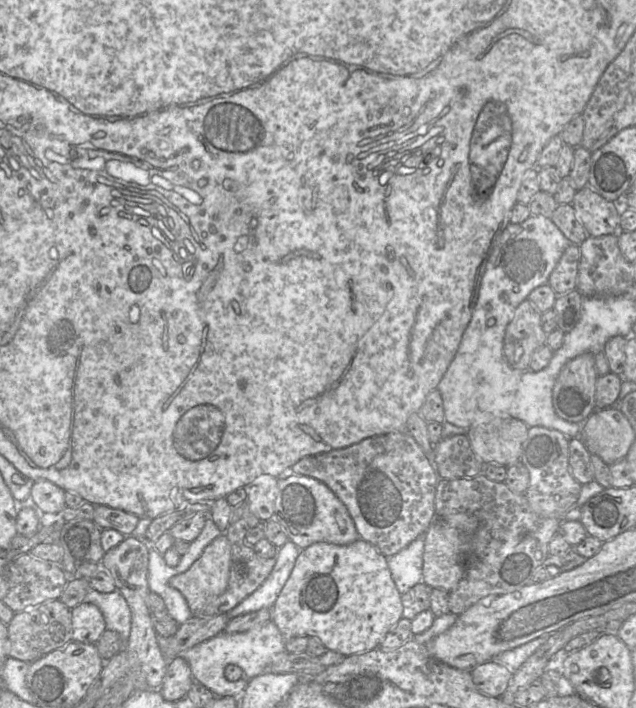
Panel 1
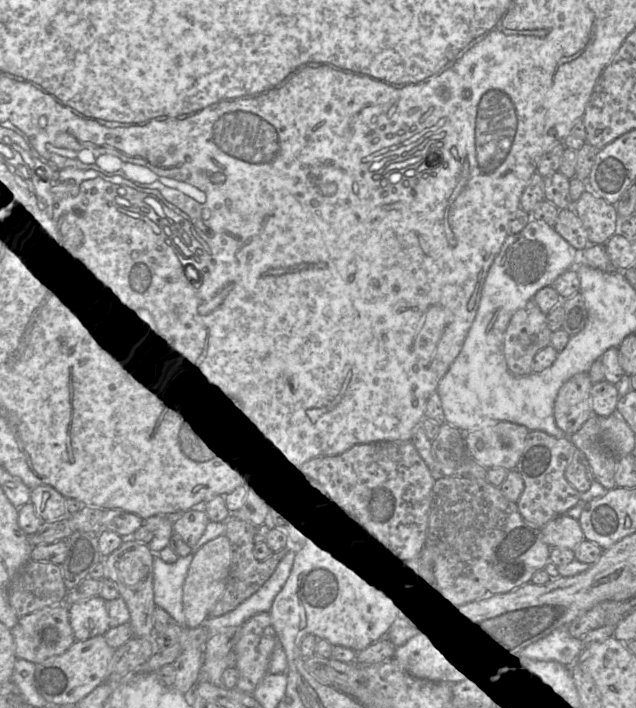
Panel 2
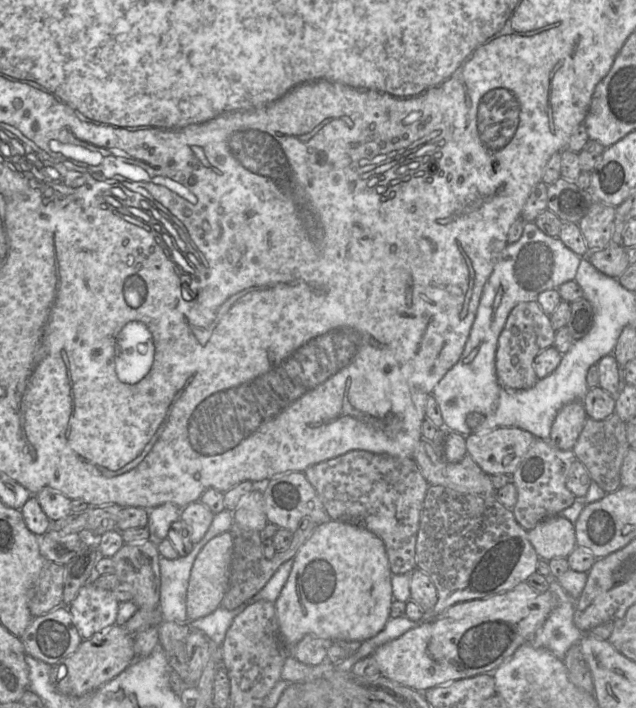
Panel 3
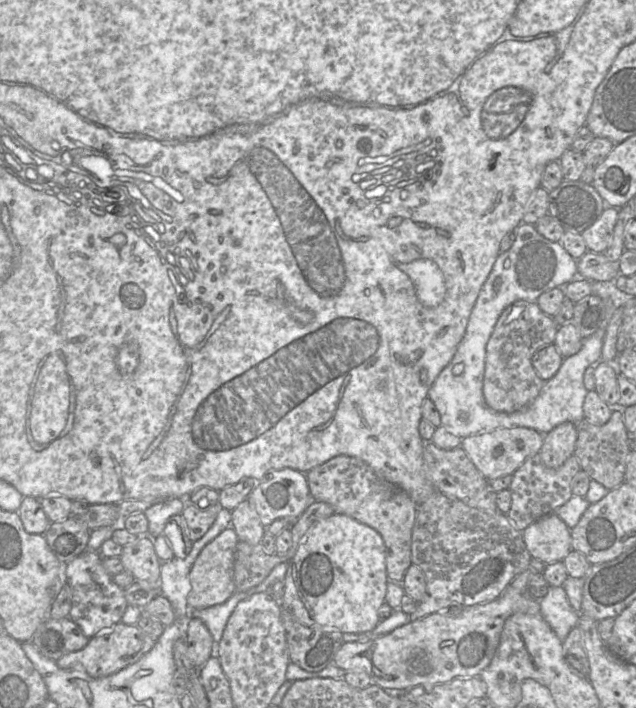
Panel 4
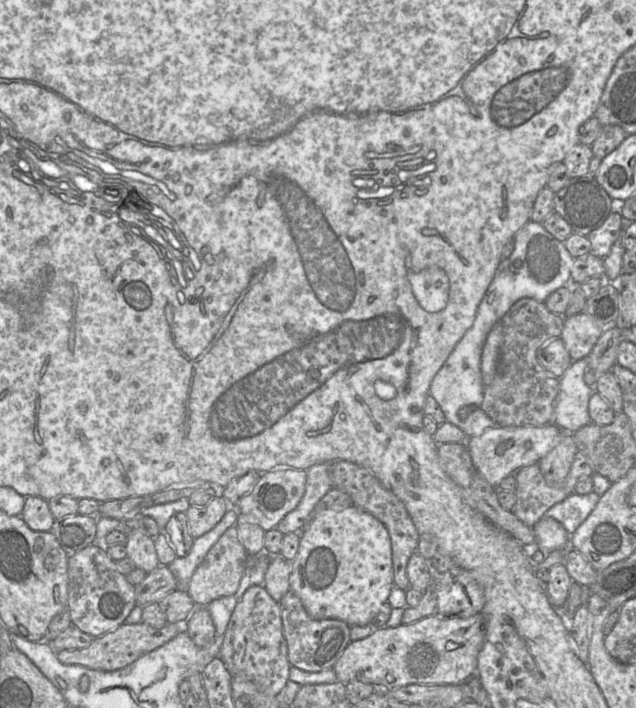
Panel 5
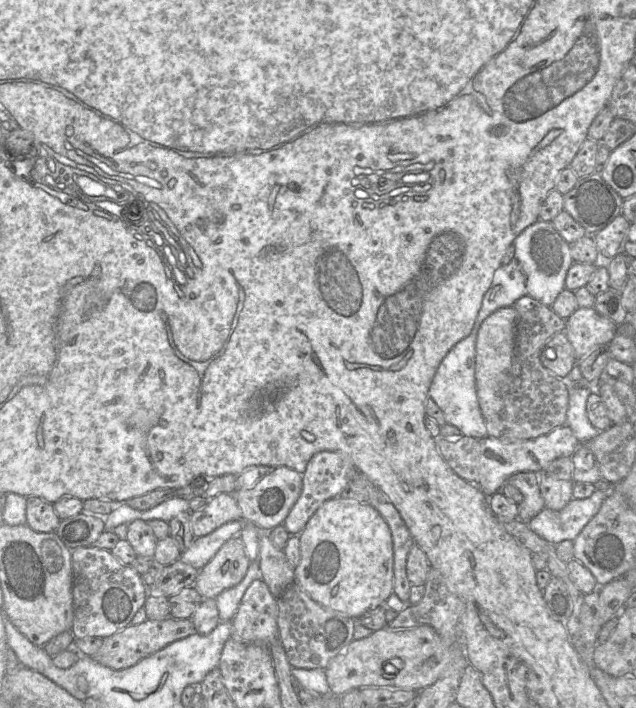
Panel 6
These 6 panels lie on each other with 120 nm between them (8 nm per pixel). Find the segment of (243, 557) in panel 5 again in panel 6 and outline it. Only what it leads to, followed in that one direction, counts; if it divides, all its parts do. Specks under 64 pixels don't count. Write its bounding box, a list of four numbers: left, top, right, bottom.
[194,536,250,599]

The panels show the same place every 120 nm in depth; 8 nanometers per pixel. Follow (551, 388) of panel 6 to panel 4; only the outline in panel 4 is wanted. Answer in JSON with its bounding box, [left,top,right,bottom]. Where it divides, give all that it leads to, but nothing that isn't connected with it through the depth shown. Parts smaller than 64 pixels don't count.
[483,300,558,413]

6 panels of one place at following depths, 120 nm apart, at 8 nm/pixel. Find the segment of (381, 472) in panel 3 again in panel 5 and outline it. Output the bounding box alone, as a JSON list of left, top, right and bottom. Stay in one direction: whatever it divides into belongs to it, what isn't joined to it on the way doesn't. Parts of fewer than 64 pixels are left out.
[331,460,419,591]

